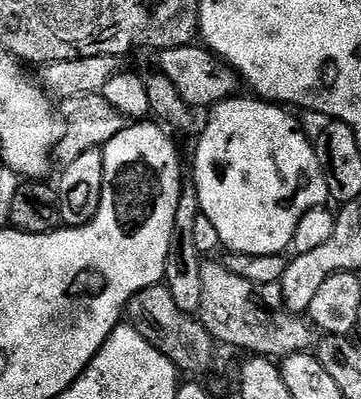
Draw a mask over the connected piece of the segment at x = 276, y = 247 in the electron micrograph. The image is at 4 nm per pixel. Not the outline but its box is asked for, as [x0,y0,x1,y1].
[190,97,329,255]

